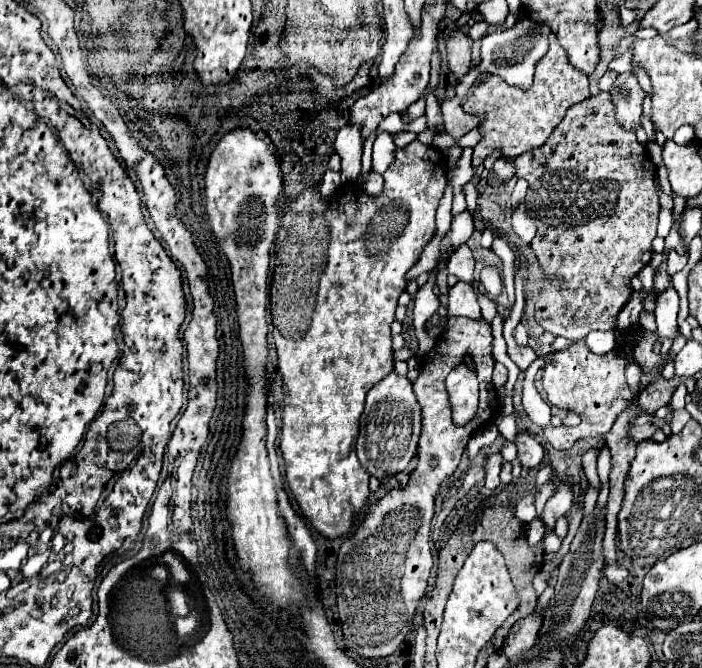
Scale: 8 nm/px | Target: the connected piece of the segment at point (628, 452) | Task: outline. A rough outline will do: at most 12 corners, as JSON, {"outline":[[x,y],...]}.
{"outline":[[637,409],[619,415],[605,441],[611,449],[611,493],[603,539],[605,565],[617,563],[617,513],[635,445],[627,425]]}

